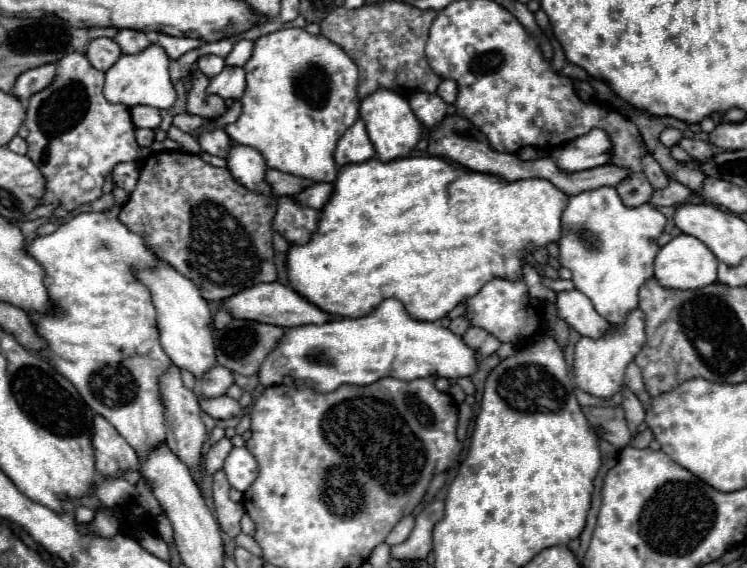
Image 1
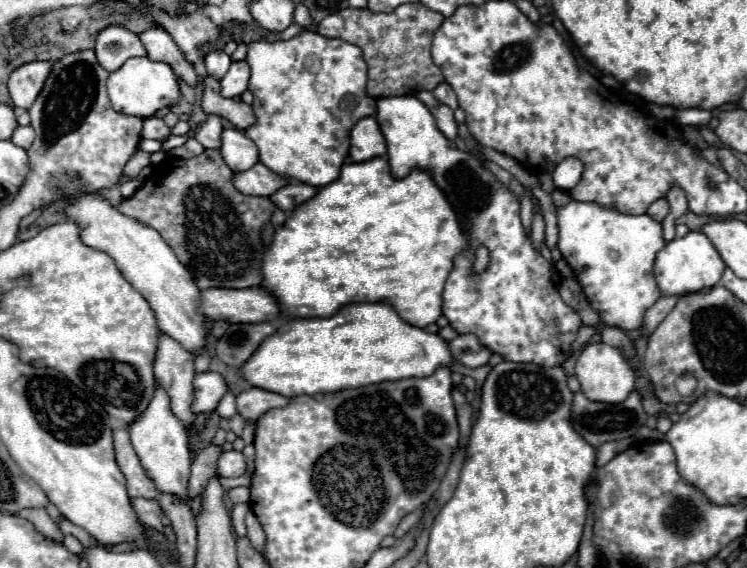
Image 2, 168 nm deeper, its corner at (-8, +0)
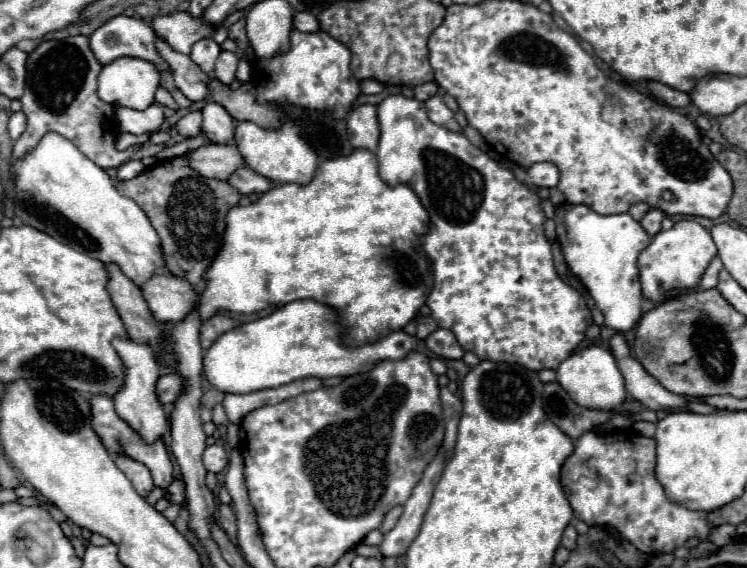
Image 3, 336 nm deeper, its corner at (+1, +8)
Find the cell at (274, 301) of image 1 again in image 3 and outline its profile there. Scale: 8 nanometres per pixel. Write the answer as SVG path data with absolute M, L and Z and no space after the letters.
M154 274L150 276L142 286L140 292L144 296L144 300L148 302L148 308L152 312L152 316L160 322L176 322L182 320L188 314L188 308L194 308L198 302L196 292L192 292L192 288L188 288L188 284L184 284L184 280L172 280L172 276L168 274Z

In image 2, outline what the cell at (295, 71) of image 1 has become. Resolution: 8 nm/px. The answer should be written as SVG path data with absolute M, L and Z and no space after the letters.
M305 30L291 40L259 40L249 44L247 64L251 66L249 90L253 92L255 124L245 130L259 148L259 160L275 174L311 184L315 188L337 180L339 170L349 154L349 130L361 118L375 114L375 100L367 96L367 64L361 48L339 38L325 38L313 30Z

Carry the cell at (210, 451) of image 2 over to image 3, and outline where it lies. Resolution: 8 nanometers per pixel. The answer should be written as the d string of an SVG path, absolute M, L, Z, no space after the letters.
M174 480L174 482L168 486L166 498L168 498L172 504L184 506L184 484L182 484L180 480Z

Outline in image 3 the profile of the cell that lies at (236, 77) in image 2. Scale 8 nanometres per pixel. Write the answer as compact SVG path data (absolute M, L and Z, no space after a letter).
M220 52L214 68L214 78L218 78L224 84L230 84L236 76L236 64L238 64L238 56L234 52Z

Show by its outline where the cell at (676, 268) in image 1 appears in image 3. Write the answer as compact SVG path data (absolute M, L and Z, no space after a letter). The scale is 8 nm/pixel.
M680 220L670 230L658 232L648 248L638 256L638 276L642 284L642 294L654 304L668 300L670 290L694 290L704 270L708 268L710 260L716 256L716 244L710 232L694 222L694 220Z

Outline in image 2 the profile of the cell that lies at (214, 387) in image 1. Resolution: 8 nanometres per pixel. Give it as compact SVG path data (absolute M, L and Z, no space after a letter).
M203 372L197 374L193 380L195 388L195 400L193 400L193 412L213 412L221 398L227 394L227 382L217 372Z

